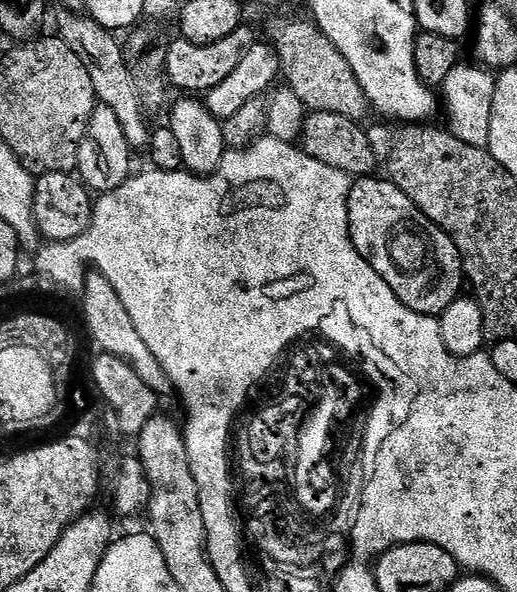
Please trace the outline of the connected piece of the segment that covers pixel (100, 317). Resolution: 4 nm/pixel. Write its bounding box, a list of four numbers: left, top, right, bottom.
[81,270,169,394]

